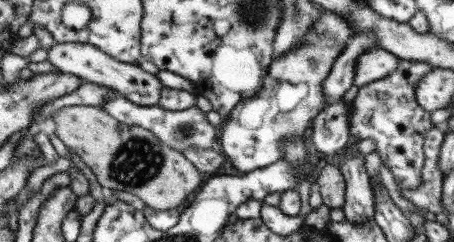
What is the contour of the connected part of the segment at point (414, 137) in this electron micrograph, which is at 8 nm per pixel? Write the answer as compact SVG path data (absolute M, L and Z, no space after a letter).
M398 58L398 68L389 76L363 85L351 102L353 115L349 119L350 134L358 141L371 140L381 158L401 189L418 188L425 161L423 144L425 136L434 129L431 113L417 103L418 81L436 67L414 59Z

